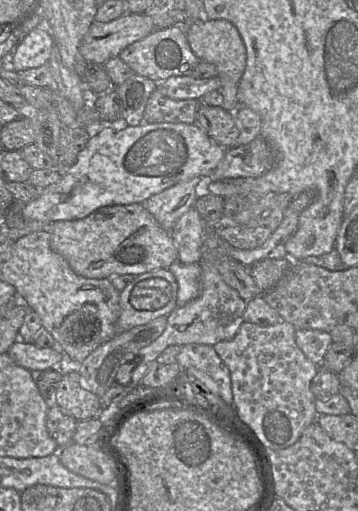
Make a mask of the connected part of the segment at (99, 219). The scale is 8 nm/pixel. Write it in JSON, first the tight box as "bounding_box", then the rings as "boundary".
{"bounding_box":[40,203,178,278],"boundary":[[[141,203],[104,206],[85,218],[49,223],[40,231],[49,232],[51,249],[62,256],[77,275],[86,278],[136,276],[168,269],[178,259],[171,232],[164,230]]]}

